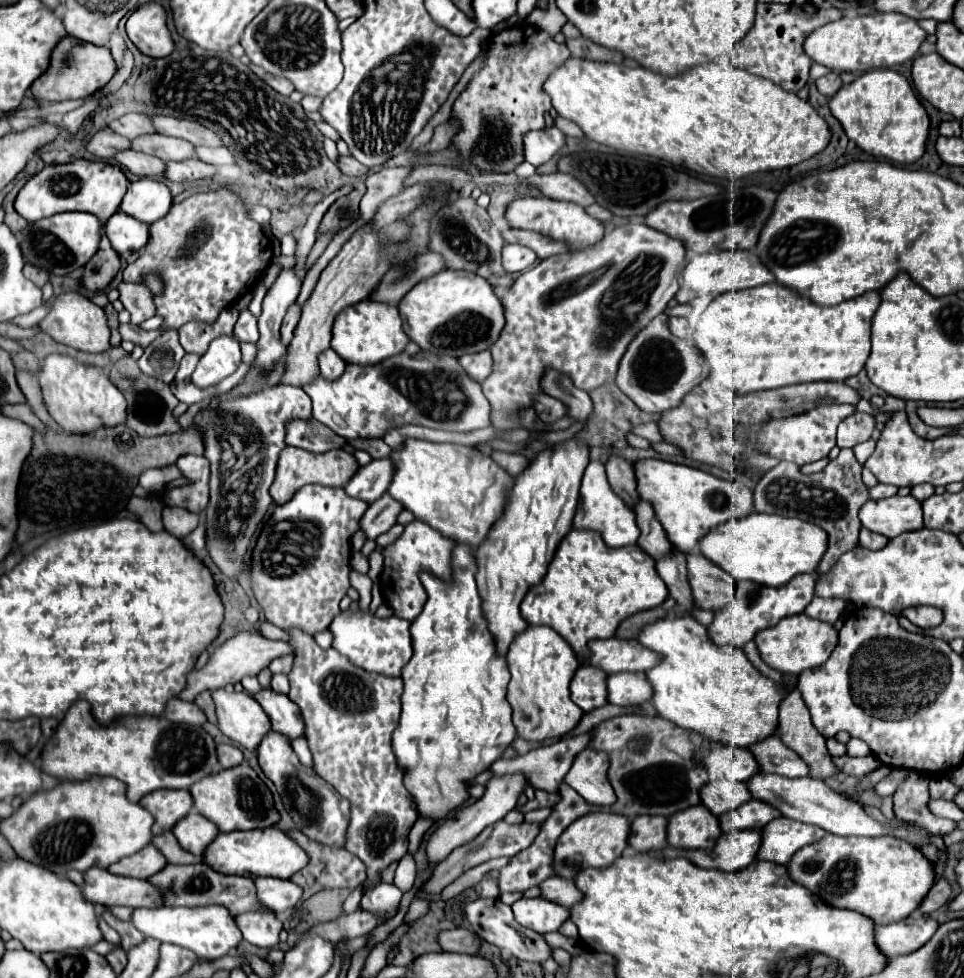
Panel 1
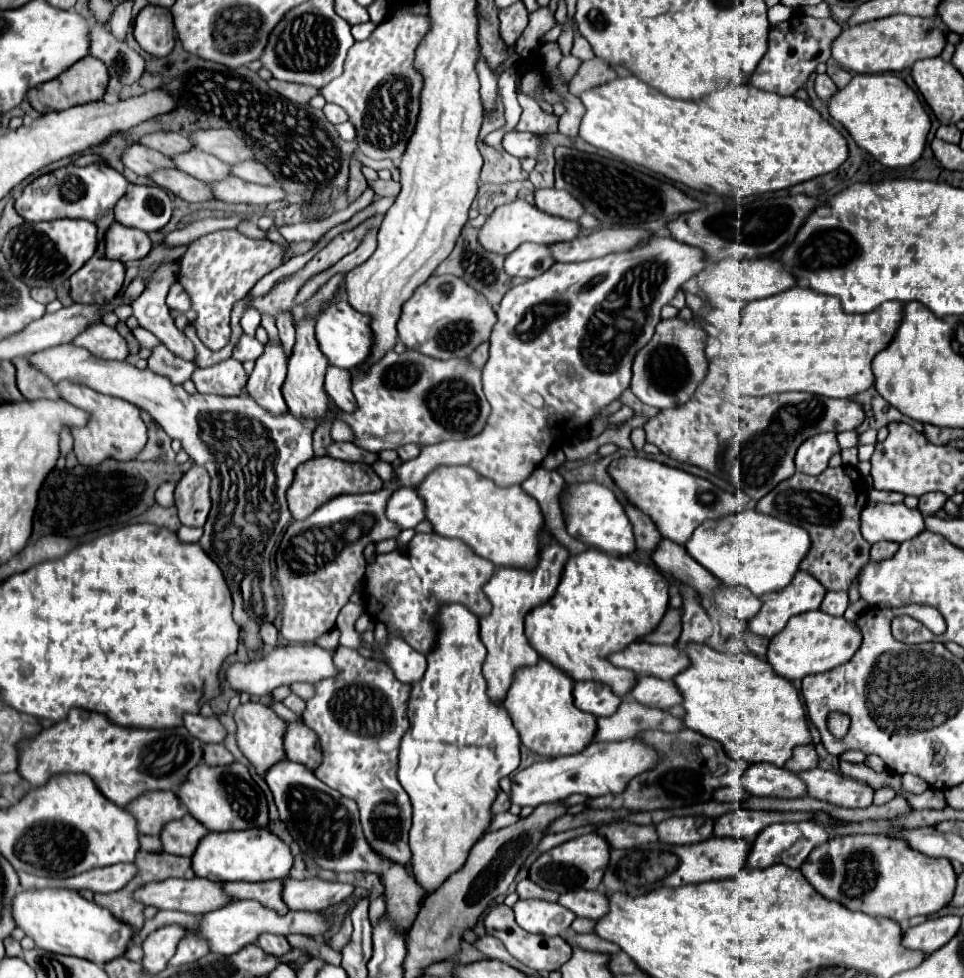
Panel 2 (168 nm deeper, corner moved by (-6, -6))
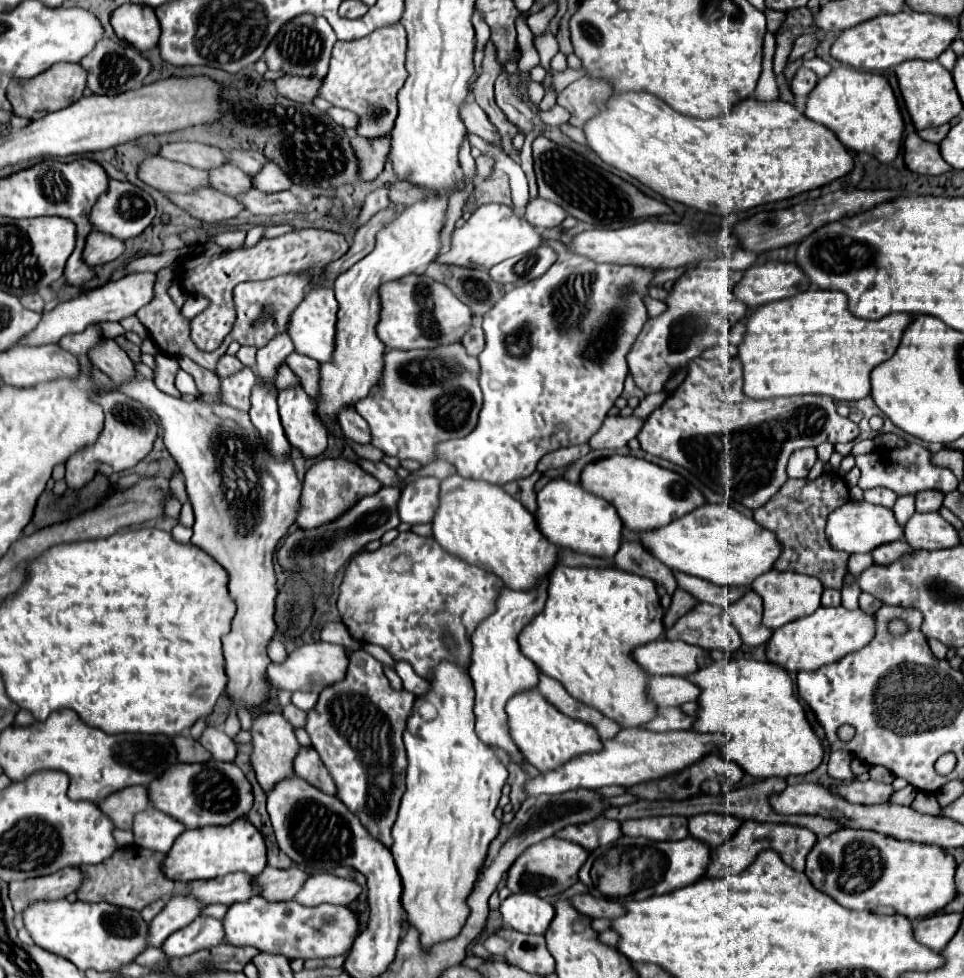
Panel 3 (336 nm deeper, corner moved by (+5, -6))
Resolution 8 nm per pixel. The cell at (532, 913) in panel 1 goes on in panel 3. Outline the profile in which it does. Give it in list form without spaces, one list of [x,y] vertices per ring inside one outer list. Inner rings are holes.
[[[529,893],[509,895],[501,903],[499,911],[507,927],[521,933],[535,933],[535,935],[543,935],[555,915],[551,903]]]

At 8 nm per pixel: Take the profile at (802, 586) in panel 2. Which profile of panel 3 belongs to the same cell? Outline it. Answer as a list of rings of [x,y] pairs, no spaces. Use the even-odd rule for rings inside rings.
[[[771,569],[765,575],[759,575],[753,581],[751,589],[763,591],[763,609],[765,609],[763,623],[765,627],[771,627],[771,629],[777,629],[789,621],[795,621],[813,613],[819,607],[819,599],[823,593],[823,585],[819,579],[811,575],[803,575],[803,573],[791,573],[791,571],[781,573],[777,569]]]

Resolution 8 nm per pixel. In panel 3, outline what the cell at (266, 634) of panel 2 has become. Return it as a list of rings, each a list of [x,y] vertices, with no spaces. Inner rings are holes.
[[[273,639],[271,643],[269,643],[269,657],[271,657],[271,661],[273,663],[281,663],[281,661],[285,661],[285,657],[287,657],[287,651],[285,651],[285,645],[281,643],[281,641],[277,641],[277,639]]]

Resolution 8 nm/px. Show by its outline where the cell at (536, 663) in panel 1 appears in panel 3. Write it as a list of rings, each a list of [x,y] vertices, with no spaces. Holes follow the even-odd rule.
[[[537,689],[523,691],[521,695],[515,695],[507,703],[507,715],[509,715],[509,729],[511,737],[517,743],[523,757],[539,771],[547,773],[557,767],[561,767],[565,761],[585,755],[585,753],[597,753],[601,751],[601,739],[595,731],[595,727],[561,715],[551,703],[547,703]]]

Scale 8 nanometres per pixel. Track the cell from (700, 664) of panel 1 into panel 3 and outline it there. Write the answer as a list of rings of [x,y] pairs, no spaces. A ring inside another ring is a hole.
[[[725,659],[689,675],[701,689],[695,731],[725,733],[729,743],[720,754],[733,759],[745,773],[767,779],[807,775],[823,761],[823,743],[815,735],[799,697],[793,691],[789,673],[769,661]]]

